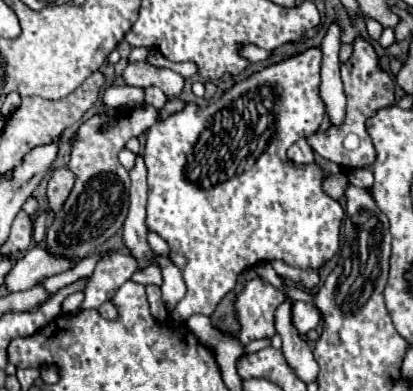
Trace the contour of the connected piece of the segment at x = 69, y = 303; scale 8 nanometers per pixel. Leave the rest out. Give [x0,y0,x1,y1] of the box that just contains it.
[61,292,84,313]

